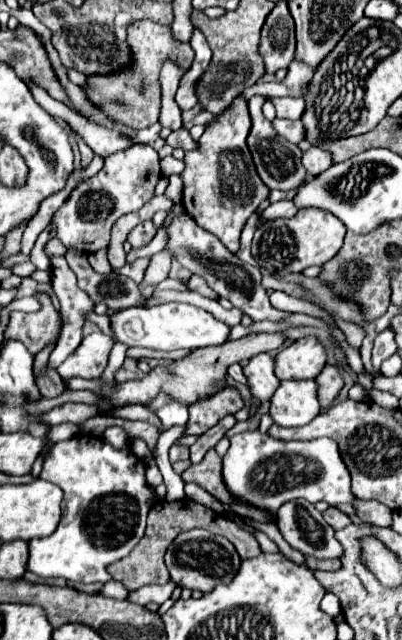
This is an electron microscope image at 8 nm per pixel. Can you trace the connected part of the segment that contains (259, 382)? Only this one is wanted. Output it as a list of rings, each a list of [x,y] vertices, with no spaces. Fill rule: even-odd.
[[[268,353],[252,357],[250,363],[244,367],[244,375],[248,379],[250,393],[260,401],[268,401],[280,385],[274,375],[274,359]]]

